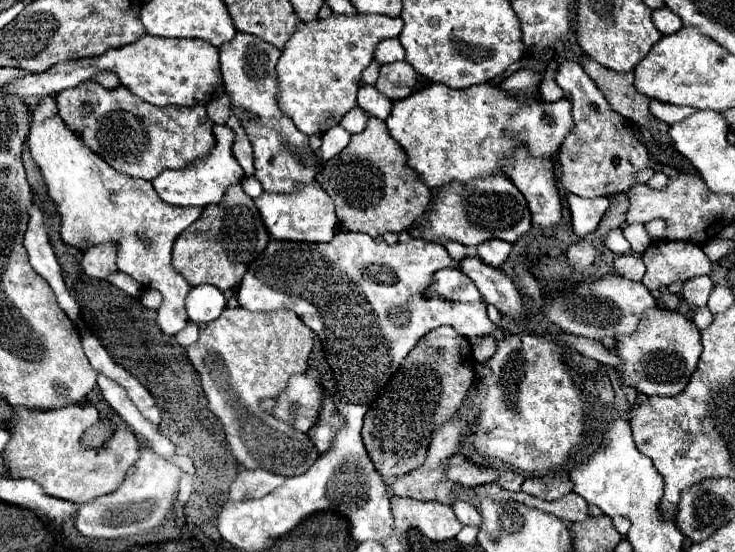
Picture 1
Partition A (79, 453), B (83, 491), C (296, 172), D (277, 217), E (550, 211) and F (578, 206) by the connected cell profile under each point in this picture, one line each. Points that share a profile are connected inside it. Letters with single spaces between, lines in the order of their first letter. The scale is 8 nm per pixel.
A B
C
D
E
F

